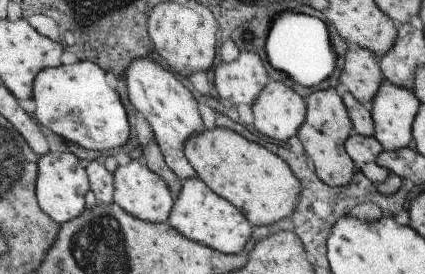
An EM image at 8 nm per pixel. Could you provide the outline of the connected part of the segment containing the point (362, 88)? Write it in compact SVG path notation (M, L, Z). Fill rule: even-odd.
M348 45L338 78L339 88L350 91L358 102L369 105L383 80L377 59L368 49Z

